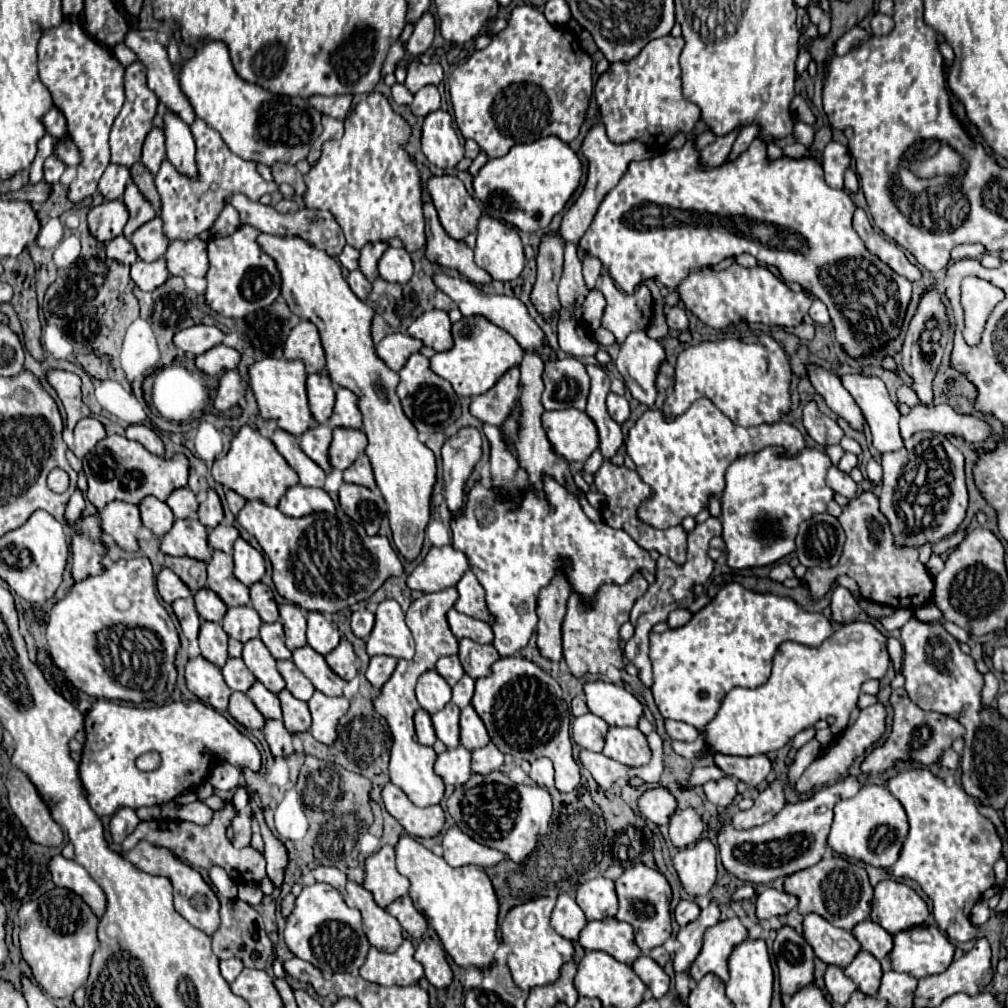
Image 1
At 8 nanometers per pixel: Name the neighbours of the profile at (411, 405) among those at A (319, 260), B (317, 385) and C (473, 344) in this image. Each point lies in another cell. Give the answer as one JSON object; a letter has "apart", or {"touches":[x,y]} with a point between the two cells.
{"A":{"touches":[401,403]},"B":"apart","C":{"touches":[442,378]}}

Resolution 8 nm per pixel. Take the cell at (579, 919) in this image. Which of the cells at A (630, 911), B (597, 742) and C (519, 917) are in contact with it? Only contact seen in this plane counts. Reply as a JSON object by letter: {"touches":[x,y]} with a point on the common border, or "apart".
{"A":"apart","B":"apart","C":{"touches":[555,929]}}

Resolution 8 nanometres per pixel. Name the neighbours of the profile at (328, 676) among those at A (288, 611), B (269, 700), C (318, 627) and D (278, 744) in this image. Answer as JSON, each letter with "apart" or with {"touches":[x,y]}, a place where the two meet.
{"A":{"touches":[299,646]},"B":"apart","C":{"touches":[315,650]},"D":"apart"}

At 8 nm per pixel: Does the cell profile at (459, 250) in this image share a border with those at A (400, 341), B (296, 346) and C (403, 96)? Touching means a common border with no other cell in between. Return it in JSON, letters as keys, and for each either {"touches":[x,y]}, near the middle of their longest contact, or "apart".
{"A":"apart","B":"apart","C":"apart"}

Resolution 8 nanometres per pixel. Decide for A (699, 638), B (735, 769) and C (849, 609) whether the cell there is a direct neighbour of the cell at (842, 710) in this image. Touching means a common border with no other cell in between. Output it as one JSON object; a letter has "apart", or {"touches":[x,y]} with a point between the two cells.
{"A":{"touches":[769,675]},"B":{"touches":[739,756]},"C":{"touches":[848,622]}}

